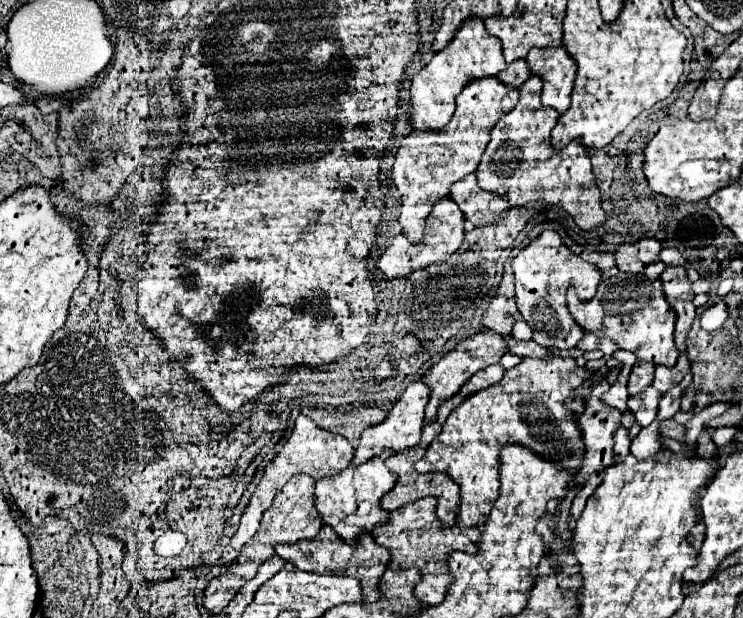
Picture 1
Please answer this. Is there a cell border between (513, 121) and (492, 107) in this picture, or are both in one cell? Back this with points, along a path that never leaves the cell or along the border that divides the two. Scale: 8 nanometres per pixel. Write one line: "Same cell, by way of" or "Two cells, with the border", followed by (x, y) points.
Two cells, with the border (480, 165), (482, 154), (486, 151), (488, 142), (490, 142), (492, 128), (494, 128), (502, 116), (505, 116), (516, 107), (519, 100), (519, 89)

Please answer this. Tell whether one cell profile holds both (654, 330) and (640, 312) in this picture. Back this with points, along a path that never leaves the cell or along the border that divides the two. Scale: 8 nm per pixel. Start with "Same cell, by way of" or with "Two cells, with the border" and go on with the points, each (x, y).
Same cell, by way of (647, 332)

